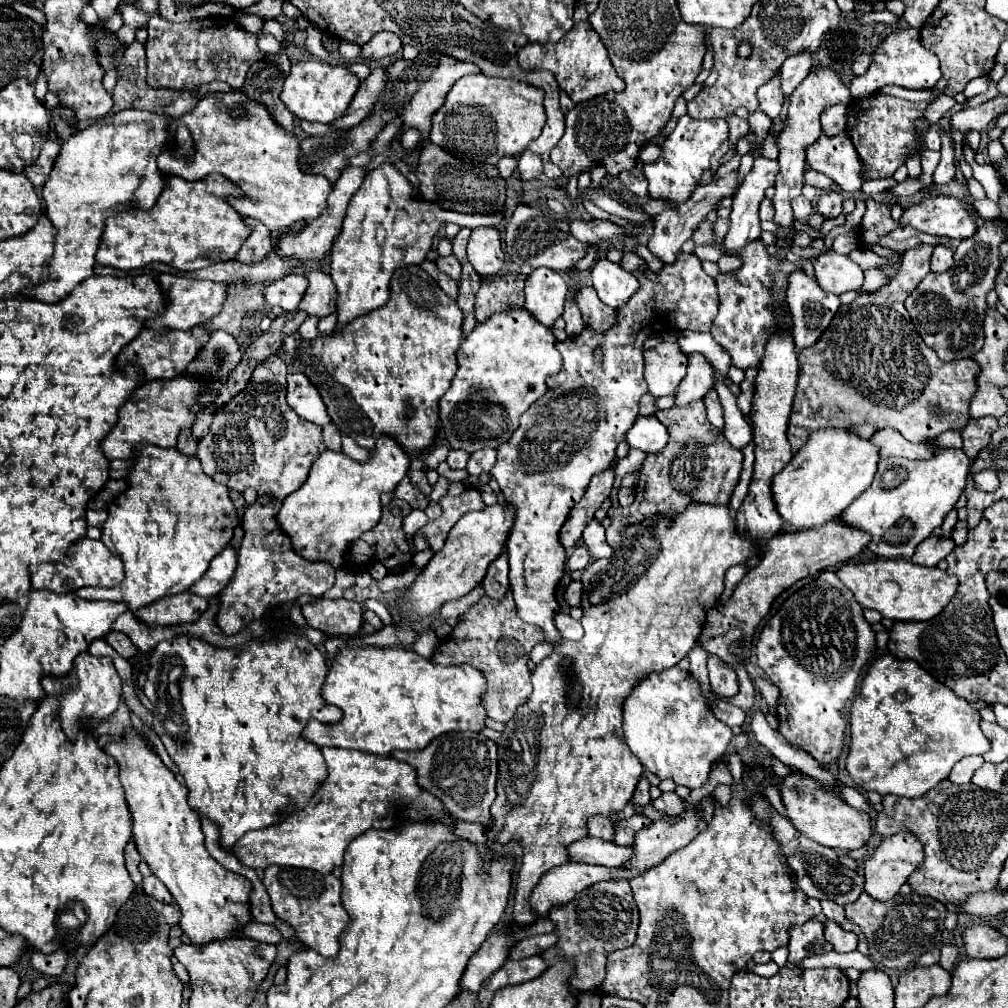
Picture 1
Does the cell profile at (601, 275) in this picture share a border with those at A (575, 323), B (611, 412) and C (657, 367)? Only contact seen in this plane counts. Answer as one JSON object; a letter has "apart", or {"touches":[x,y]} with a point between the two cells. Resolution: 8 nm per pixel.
{"A":"apart","B":{"touches":[633,292]},"C":"apart"}

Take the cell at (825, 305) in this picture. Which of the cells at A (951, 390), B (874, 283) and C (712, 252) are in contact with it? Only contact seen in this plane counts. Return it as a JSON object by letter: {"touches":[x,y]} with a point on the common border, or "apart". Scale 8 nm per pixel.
{"A":{"touches":[821,332]},"B":"apart","C":"apart"}

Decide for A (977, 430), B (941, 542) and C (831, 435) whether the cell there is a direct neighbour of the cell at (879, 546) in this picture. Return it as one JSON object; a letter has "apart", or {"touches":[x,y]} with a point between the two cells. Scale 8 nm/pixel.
{"A":{"touches":[965,454]},"B":{"touches":[920,543]},"C":{"touches":[862,491]}}

